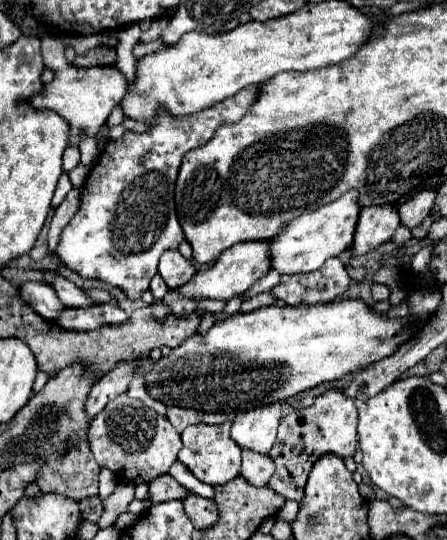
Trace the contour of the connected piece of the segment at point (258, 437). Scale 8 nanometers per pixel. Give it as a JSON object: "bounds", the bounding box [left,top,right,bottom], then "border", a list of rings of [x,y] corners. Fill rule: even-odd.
{"bounds":[232,404,282,454],"border":[[[282,404],[258,406],[246,414],[238,414],[232,424],[232,438],[240,448],[250,448],[268,454],[274,440],[276,428],[282,418]]]}

